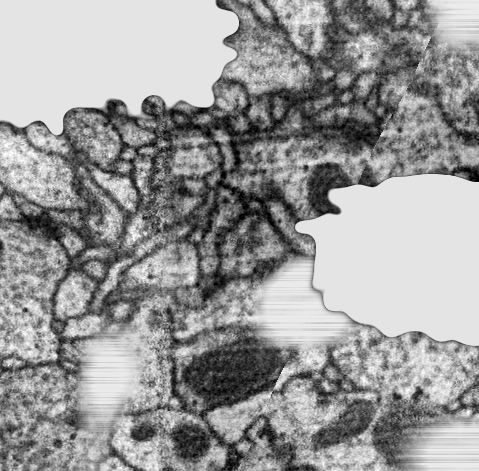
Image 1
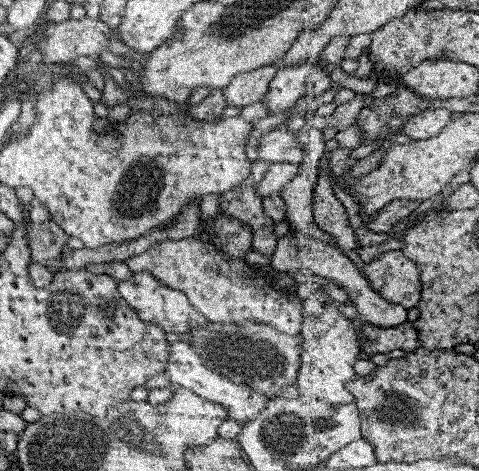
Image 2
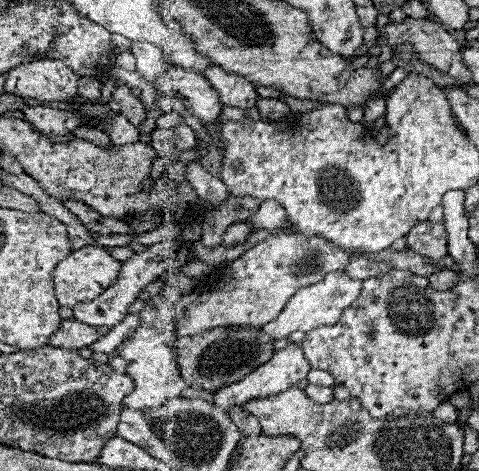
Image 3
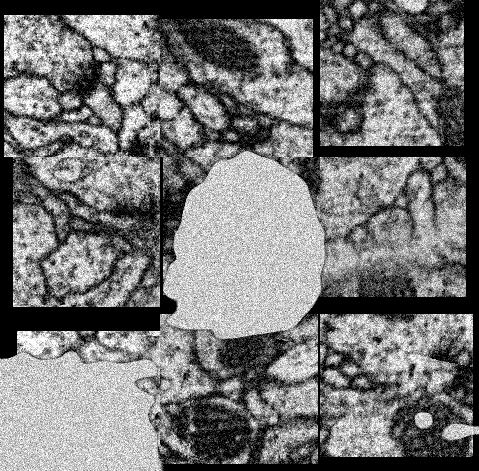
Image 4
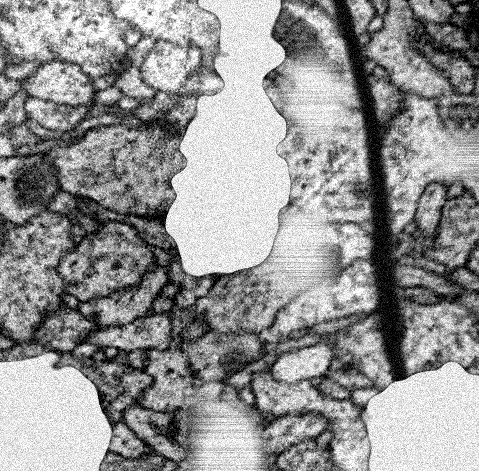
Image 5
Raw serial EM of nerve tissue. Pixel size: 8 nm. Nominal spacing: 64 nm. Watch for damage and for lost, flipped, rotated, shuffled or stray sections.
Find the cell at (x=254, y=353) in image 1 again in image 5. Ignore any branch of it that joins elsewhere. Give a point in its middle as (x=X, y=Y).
(x=214, y=358)

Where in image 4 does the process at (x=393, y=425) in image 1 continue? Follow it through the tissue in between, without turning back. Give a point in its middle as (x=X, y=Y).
(x=421, y=440)

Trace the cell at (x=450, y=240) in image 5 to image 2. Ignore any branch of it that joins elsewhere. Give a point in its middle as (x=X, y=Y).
(x=3, y=226)

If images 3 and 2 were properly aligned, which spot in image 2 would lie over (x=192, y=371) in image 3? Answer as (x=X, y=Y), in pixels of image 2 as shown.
(x=286, y=371)

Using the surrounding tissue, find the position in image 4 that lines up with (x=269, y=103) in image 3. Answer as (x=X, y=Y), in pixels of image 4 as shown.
(x=239, y=121)

